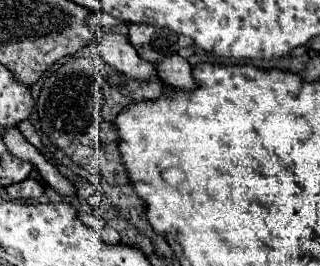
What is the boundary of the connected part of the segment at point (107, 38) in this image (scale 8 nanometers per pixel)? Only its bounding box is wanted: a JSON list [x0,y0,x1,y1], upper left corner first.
[96,32,158,80]

